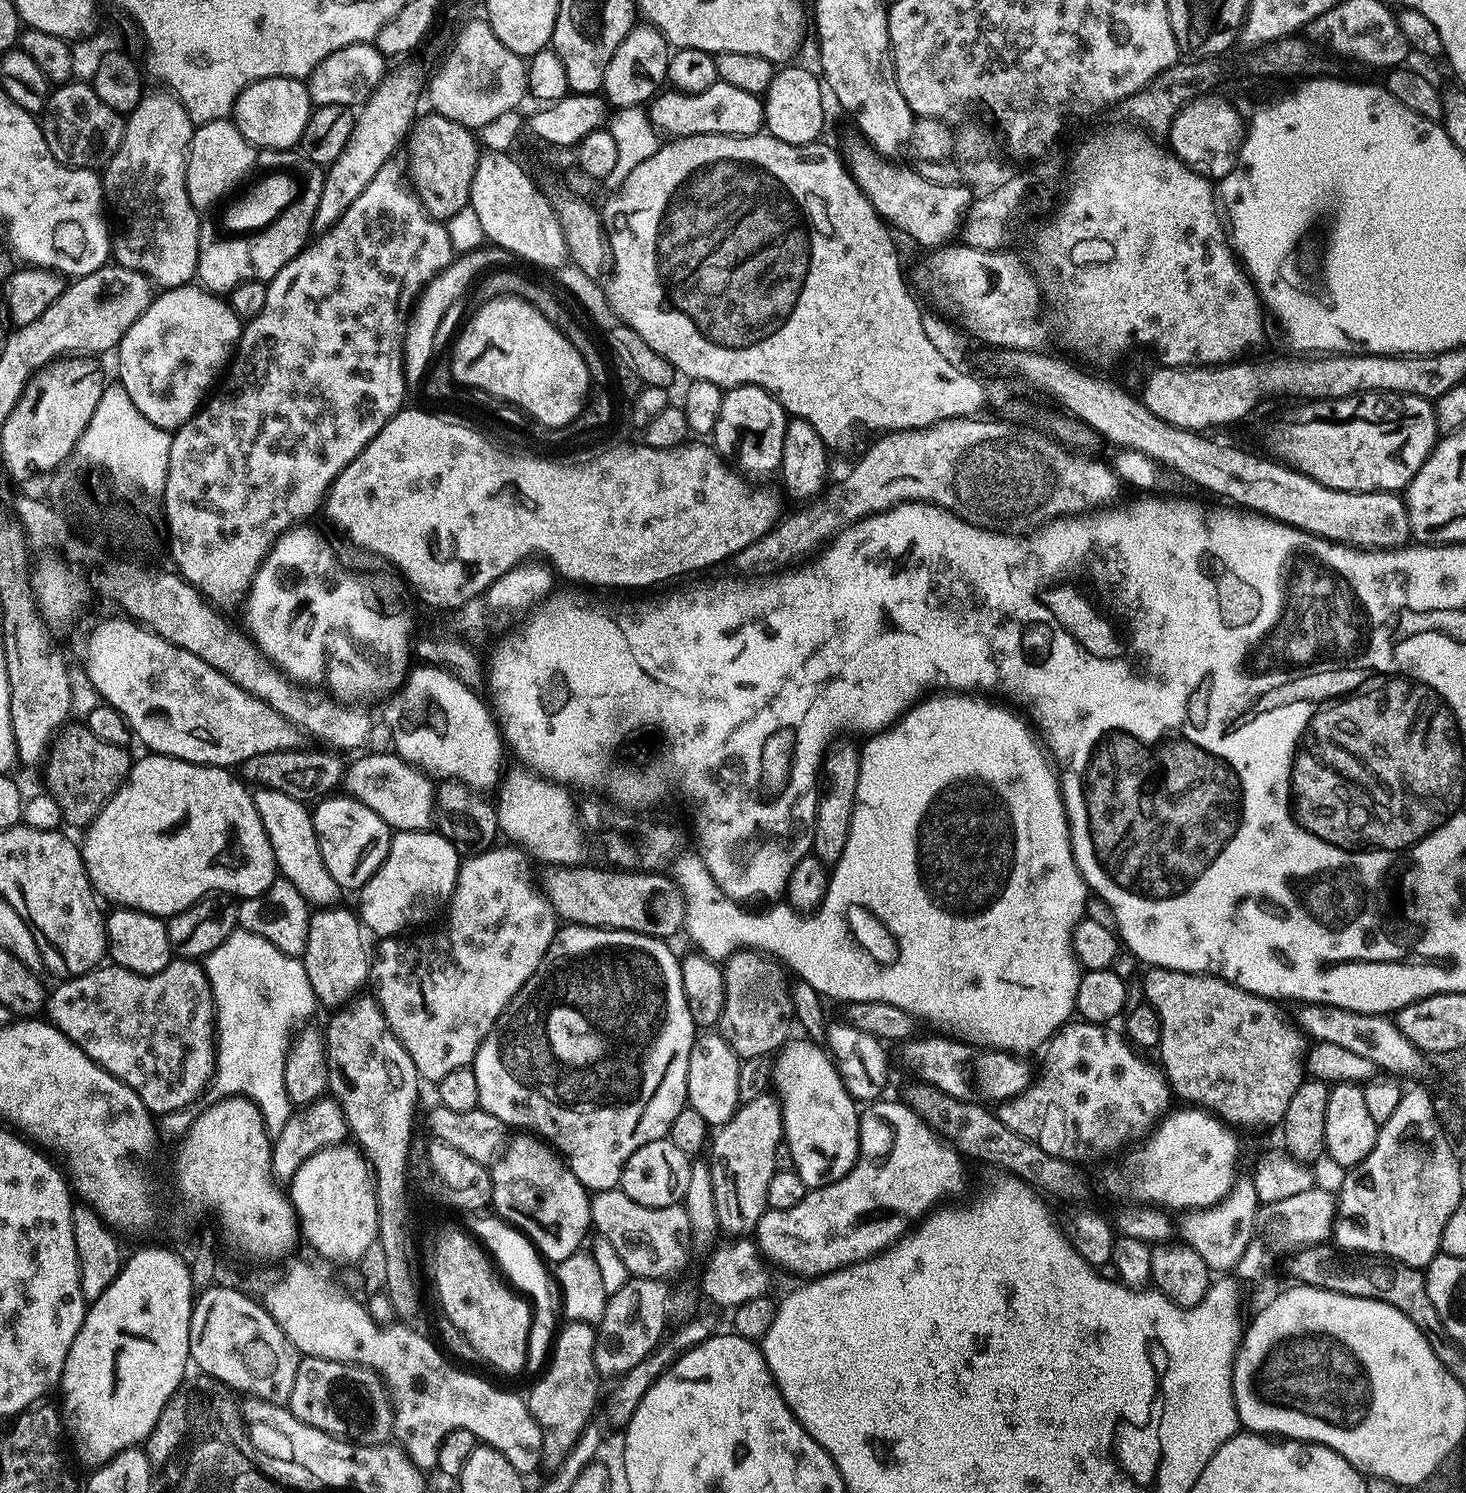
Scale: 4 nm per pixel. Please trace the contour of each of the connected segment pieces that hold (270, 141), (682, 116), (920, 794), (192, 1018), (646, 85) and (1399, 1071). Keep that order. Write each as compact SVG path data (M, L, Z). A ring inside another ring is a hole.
M275 76L248 84L232 107L231 119L236 129L257 149L295 149L302 138L302 130L306 130L308 115L312 112L313 107L308 85L304 80Z
M718 82L714 86L710 86L710 90L706 90L697 96L688 96L684 92L675 90L667 91L661 91L646 108L652 127L657 133L665 132L665 137L683 138L685 136L697 136L698 134L710 134L711 132L716 132L719 136L754 136L761 131L764 124L764 106L761 97L746 94L746 90L738 90L729 84Z
M932 694L913 704L907 712L903 713L891 726L875 733L864 748L859 749L860 773L858 774L858 790L856 791L856 805L852 811L852 825L850 826L850 838L846 842L846 850L842 858L834 865L828 882L828 892L824 901L818 905L818 910L800 918L790 918L790 924L782 928L782 936L786 936L792 944L790 956L792 961L787 967L797 972L803 983L812 984L814 990L821 994L828 992L827 999L844 1000L851 1002L855 996L896 996L896 1006L906 1010L910 1015L924 1020L977 1020L982 1031L988 1035L988 1040L993 1049L1003 1050L1009 1054L1024 1054L1020 1052L1035 1053L1041 1046L1047 1045L1052 1037L1069 1023L1071 1014L1076 1008L1076 991L1080 985L1082 969L1076 962L1076 955L1072 952L1072 930L1080 923L1085 915L1084 907L1088 904L1090 889L1084 882L1083 874L1078 870L1076 860L1072 857L1072 837L1068 826L1068 813L1064 809L1064 797L1062 795L1062 784L1058 779L1058 772L1052 769L1050 761L1044 757L1038 741L1032 737L1028 724L1022 717L1016 717L1008 708L999 708L988 700L976 696L980 694ZM904 940L912 940L912 988L908 988L908 1002L904 1004ZM916 950L920 950L920 978L918 978L918 992L916 992Z
M173 958L162 971L155 972L149 976L143 976L137 972L131 972L129 968L121 968L119 966L97 966L91 968L86 974L64 978L59 981L60 984L56 989L51 989L50 995L46 1000L47 1019L53 1024L58 1031L68 1040L72 1040L75 1044L85 1052L89 1058L96 1064L100 1064L114 1078L118 1078L126 1086L130 1086L130 1090L134 1090L134 1094L138 1094L138 1098L142 1098L142 1102L147 1106L148 1111L153 1114L167 1114L169 1112L178 1112L187 1109L187 1104L192 1104L200 1096L200 1091L209 1087L210 1081L216 1070L216 1043L214 1041L214 1005L212 1003L212 987L208 982L208 976L205 975L203 967L197 961L185 960L183 958Z
M648 24L635 25L614 52L603 74L602 96L609 107L639 107L647 103L667 79L670 46L664 36Z
M1320 1004L1303 1005L1301 1009L1298 1018L1296 1017L1297 1027L1310 1038L1312 1036L1313 1041L1341 1046L1348 1052L1367 1058L1377 1069L1391 1075L1410 1078L1421 1075L1425 1059L1423 1053L1403 1035L1391 1017L1381 1013L1346 1011L1344 1008Z

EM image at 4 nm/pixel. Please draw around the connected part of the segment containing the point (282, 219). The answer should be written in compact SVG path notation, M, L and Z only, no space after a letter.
M312 166L307 170L309 172L304 176L304 186L302 182L292 203L261 230L232 234L227 237L229 240L219 240L216 237L216 224L201 223L196 276L203 287L213 294L230 294L238 285L250 282L254 277L270 281L278 274L278 270L282 270L282 266L289 264L303 251L313 233L314 210L318 210L318 198L322 198L324 185L324 172L319 167Z

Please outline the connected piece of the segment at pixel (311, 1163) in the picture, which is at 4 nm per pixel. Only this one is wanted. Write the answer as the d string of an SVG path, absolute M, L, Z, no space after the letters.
M337 1146L324 1148L305 1159L301 1168L293 1174L290 1181L290 1199L296 1209L299 1231L308 1239L308 1244L320 1256L328 1260L359 1261L366 1254L366 1248L378 1239L380 1230L380 1211L376 1209L376 1189L370 1165L355 1147Z

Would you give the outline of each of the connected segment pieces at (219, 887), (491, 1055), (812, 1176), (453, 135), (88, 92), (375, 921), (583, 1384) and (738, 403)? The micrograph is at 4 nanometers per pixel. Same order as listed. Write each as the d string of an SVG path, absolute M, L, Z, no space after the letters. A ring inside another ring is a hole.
M144 754L141 760L139 757L133 763L132 769L128 771L124 784L108 799L106 806L92 819L92 823L83 833L85 836L84 844L82 840L82 855L88 871L88 881L91 882L93 889L103 899L105 896L106 899L113 900L111 902L113 905L137 908L140 912L149 912L151 916L161 918L178 914L209 894L231 894L236 898L247 898L260 896L264 893L278 878L274 850L270 846L270 838L262 826L262 818L258 818L258 810L252 801L252 792L249 789L244 789L243 782L245 783L245 781L239 775L236 777L231 776L232 774L227 768L214 768L210 764L191 764L173 756Z
M584 924L561 927L550 942L538 970L534 970L532 977L524 984L524 989L501 1014L500 1021L481 1042L476 1058L470 1065L474 1070L474 1078L478 1078L479 1107L494 1114L494 1118L507 1124L509 1129L535 1134L551 1145L564 1157L578 1182L582 1182L593 1193L615 1189L630 1154L634 1154L634 1150L642 1150L642 1146L650 1142L665 1139L675 1118L682 1114L688 1104L688 1088L680 1088L680 1096L648 1096L648 1092L652 1092L652 1080L660 1080L660 1072L664 1072L664 1056L668 1056L668 1048L660 1048L660 1044L668 1044L664 1036L668 1036L668 1032L676 1032L676 1028L688 1028L690 1014L690 1006L686 1006L686 994L682 990L680 960L664 944L667 943L663 939L627 932L621 928L588 928Z
M807 1038L793 1039L779 1049L776 1061L775 1083L784 1091L784 1140L786 1152L792 1155L791 1167L800 1175L809 1190L838 1182L856 1165L860 1157L860 1112L857 1101L846 1090L840 1069L831 1055L819 1043Z
M421 115L413 123L406 142L410 152L410 158L406 160L410 167L410 184L428 215L435 220L448 222L451 216L469 207L474 170L482 155L482 148L476 145L472 137L475 136L473 129L464 128L445 116L427 115Z
M91 83L61 84L49 95L42 113L44 137L50 146L50 154L67 168L91 168L100 170L108 159L120 149L124 137L125 117L115 112L102 98L98 98Z
M439 831L396 832L380 868L359 889L358 916L363 927L376 938L391 938L415 924L430 923L451 905L461 863L455 844Z
M565 1323L555 1337L550 1359L540 1376L544 1377L533 1386L532 1393L527 1393L530 1414L542 1430L545 1461L563 1460L574 1442L578 1442L584 1427L593 1419L592 1411L596 1408L596 1395L600 1392L601 1383L594 1360L596 1333L597 1329L591 1323Z
M740 384L724 392L722 410L718 410L718 422L711 439L716 451L741 473L749 477L768 476L771 472L779 473L788 421L784 407L776 401L773 393L753 384Z

